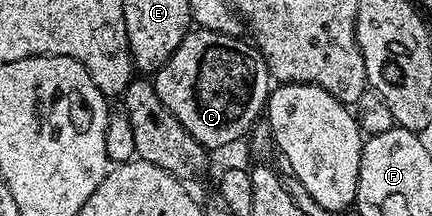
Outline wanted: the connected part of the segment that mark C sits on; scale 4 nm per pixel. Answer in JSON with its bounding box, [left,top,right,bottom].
[154,28,268,151]

